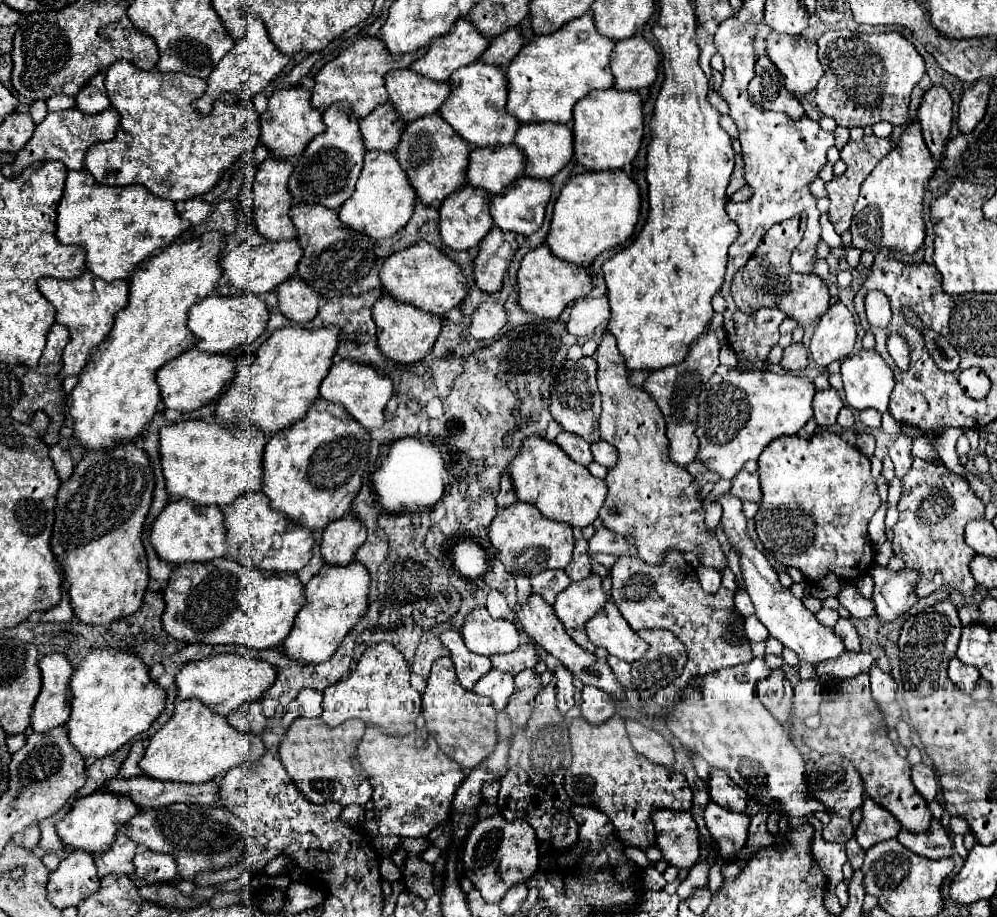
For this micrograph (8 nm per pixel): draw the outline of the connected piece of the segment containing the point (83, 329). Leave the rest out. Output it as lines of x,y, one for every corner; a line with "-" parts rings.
86,270
74,280
58,280
58,278
40,278
38,290
42,296
56,308
56,322
66,326
70,332
70,342
64,348
62,354
62,370
58,376
78,376
80,370
86,366
86,360
90,356
90,350
96,348
112,330
114,326
114,314
122,310
128,302
128,282
126,280
114,280
106,282

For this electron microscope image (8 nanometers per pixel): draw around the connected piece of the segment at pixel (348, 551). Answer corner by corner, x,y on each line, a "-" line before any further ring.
346,514
344,518
330,522
324,528
320,542
320,554
324,558
324,564
332,566
350,564
354,560
358,546
362,546
364,540
366,528
352,514

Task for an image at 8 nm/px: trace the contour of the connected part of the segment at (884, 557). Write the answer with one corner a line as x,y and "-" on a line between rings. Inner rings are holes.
887,540
876,551
875,563
880,566
886,566
890,558
894,555
892,542

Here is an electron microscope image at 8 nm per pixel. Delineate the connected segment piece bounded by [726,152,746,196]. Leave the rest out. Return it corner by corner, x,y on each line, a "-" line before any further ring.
736,152
736,166
734,166
734,172
732,172
732,178
730,178
730,184
728,184
728,196
732,196
736,190
740,190
742,186
746,184
744,179
744,162
740,152

